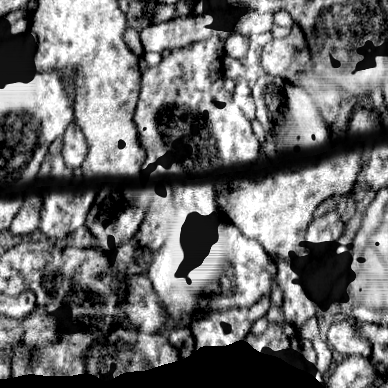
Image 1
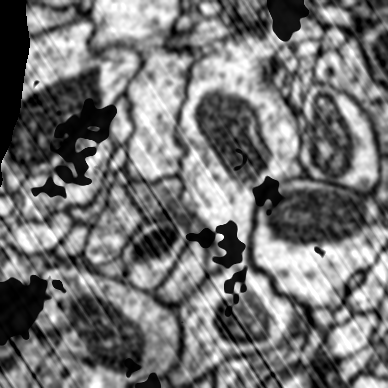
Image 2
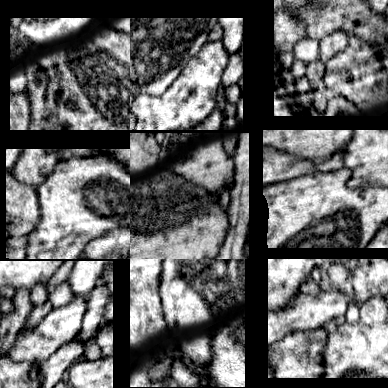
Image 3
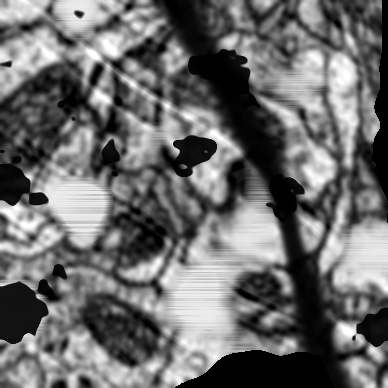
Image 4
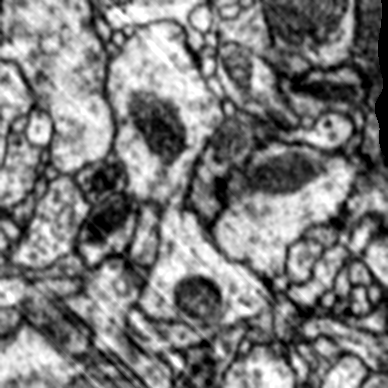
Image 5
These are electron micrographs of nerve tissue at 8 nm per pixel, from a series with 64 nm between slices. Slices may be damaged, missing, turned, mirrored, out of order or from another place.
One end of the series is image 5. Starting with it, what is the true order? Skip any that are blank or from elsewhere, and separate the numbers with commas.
5, 1, 2, 3, 4

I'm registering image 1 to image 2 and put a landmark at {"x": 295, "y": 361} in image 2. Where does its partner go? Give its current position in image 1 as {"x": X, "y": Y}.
{"x": 266, "y": 312}

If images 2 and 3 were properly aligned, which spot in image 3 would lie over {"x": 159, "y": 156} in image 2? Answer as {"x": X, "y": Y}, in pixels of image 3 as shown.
{"x": 150, "y": 317}

